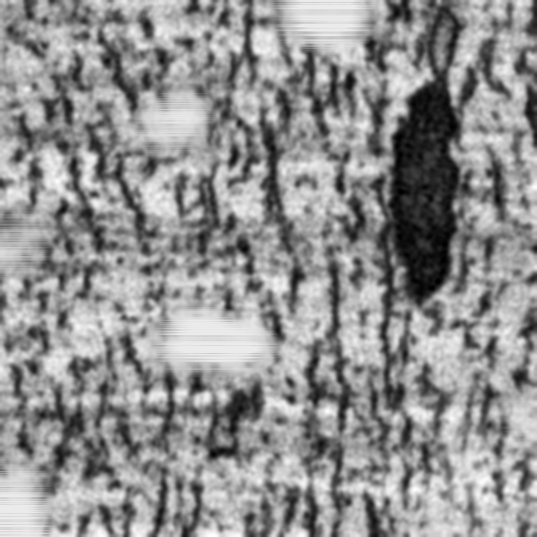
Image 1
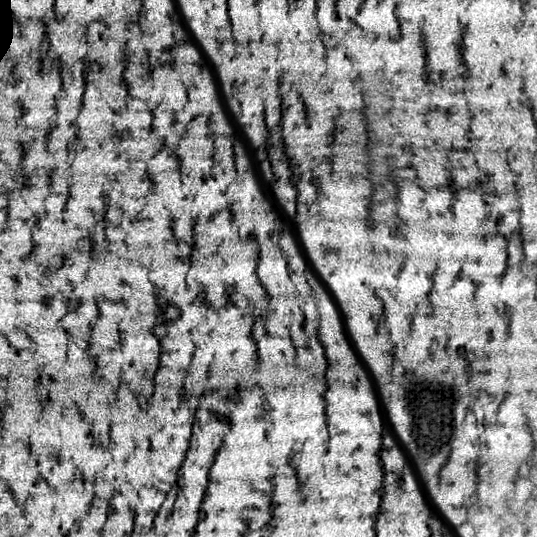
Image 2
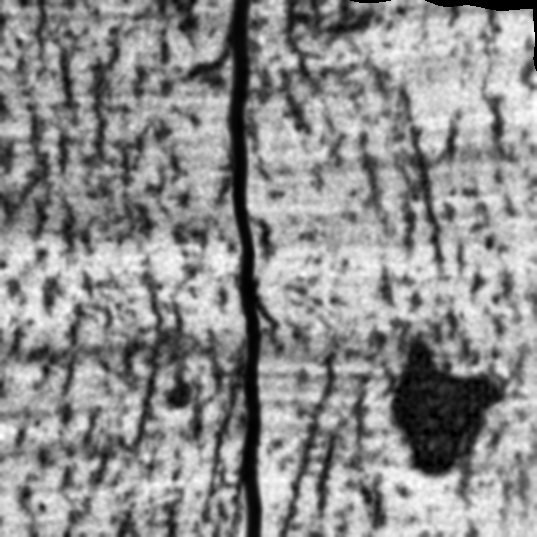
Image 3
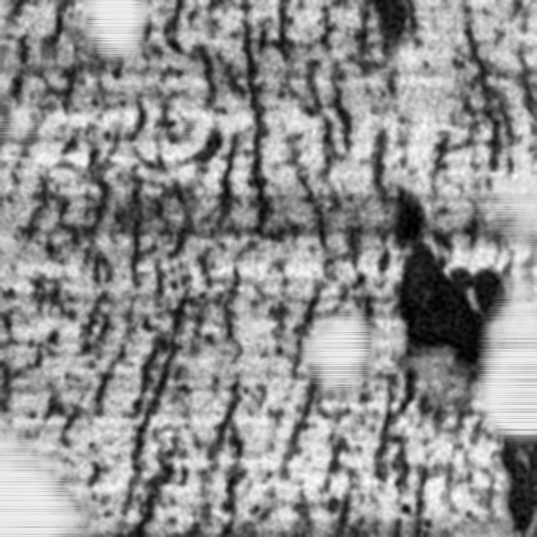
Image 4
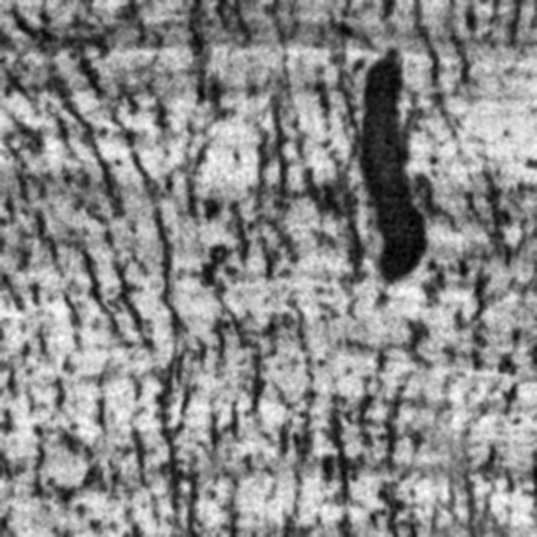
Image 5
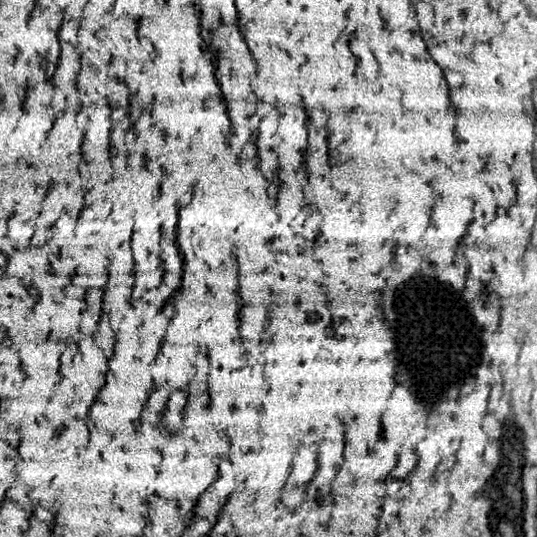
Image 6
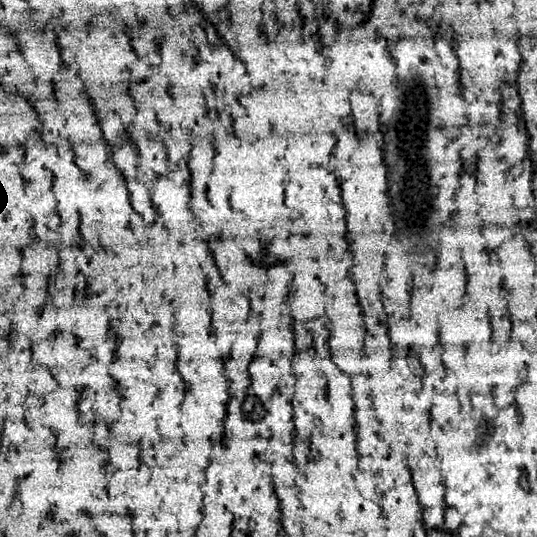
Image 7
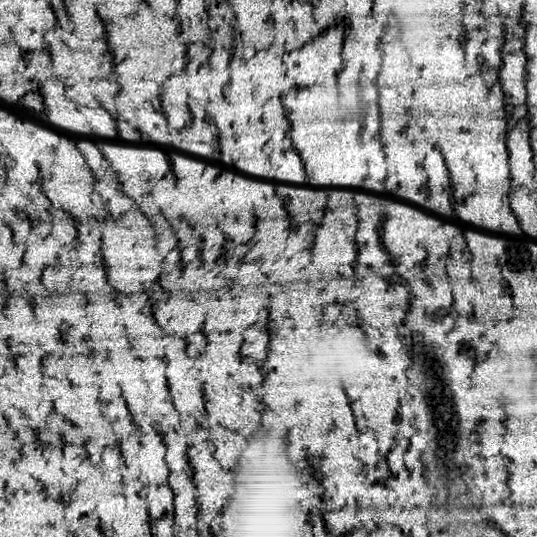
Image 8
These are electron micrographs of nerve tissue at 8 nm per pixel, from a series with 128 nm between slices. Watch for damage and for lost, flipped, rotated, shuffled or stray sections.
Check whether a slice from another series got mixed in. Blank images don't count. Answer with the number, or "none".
none

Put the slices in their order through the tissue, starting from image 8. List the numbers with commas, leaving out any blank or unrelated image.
8, 5, 1, 7, 2, 3, 6, 4

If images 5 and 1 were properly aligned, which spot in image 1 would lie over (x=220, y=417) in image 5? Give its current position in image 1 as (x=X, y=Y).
(x=232, y=442)

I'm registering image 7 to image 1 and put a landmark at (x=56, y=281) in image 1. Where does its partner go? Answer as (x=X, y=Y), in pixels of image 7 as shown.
(x=54, y=295)

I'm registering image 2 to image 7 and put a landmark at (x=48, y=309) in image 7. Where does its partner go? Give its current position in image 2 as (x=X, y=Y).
(x=33, y=268)

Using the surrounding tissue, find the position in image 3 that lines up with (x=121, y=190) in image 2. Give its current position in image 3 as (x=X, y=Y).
(x=112, y=226)

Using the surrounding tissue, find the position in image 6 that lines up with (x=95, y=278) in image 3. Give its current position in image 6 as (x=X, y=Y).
(x=78, y=244)

